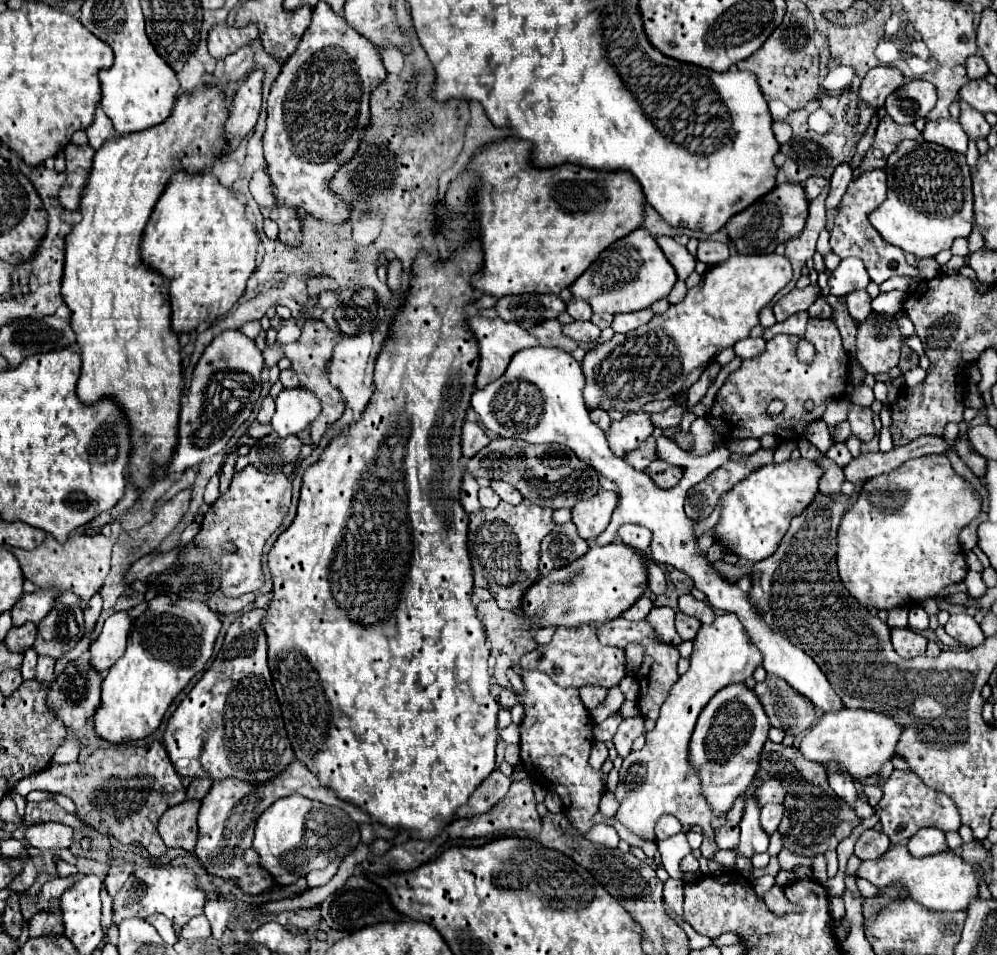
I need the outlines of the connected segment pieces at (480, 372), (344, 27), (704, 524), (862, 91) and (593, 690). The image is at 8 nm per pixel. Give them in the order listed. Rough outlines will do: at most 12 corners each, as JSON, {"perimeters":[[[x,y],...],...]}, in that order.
{"perimeters":[[[471,317],[479,345],[475,389],[499,379],[537,339],[517,323]],[[325,1],[269,93],[263,149],[279,239],[329,191],[387,75]],[[720,503],[708,518],[694,525],[694,534],[700,537],[716,525],[721,513]],[[871,69],[859,87],[859,101],[877,109],[905,83],[899,69]],[[581,687],[583,705],[599,707],[607,697],[605,687]]]}

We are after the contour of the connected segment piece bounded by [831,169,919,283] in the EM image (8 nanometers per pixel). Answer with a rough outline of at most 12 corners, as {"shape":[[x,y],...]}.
{"shape":[[885,170],[853,179],[837,207],[831,249],[859,257],[875,283],[915,277],[867,221],[887,197]]}

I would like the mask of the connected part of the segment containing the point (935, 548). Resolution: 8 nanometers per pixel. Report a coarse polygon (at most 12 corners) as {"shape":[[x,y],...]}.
{"shape":[[945,455],[865,481],[837,533],[859,605],[963,581],[979,511]]}

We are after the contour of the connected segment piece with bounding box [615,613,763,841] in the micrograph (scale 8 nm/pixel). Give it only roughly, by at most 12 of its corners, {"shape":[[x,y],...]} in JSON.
{"shape":[[735,613],[701,625],[645,747],[623,759],[615,819],[711,825],[689,737],[709,699],[763,663]]}

